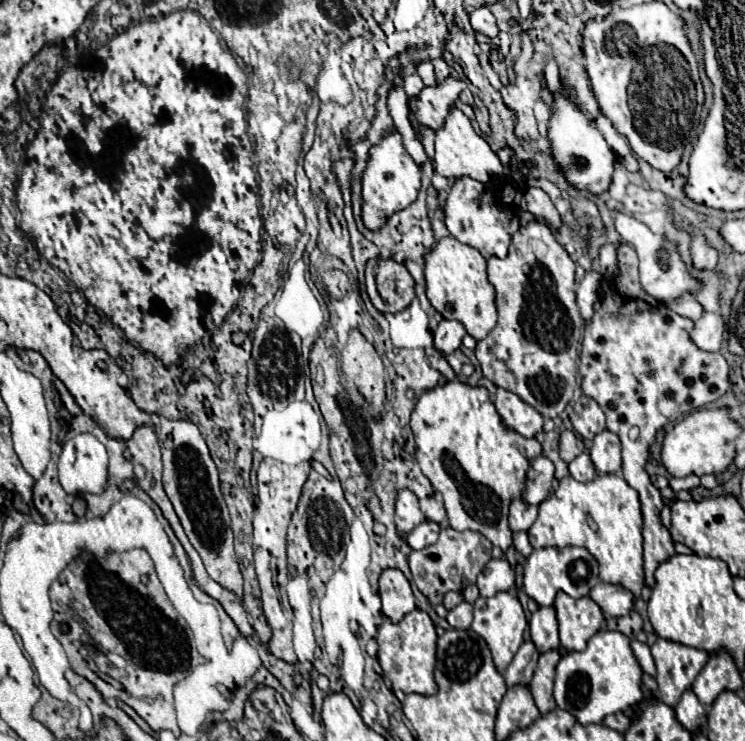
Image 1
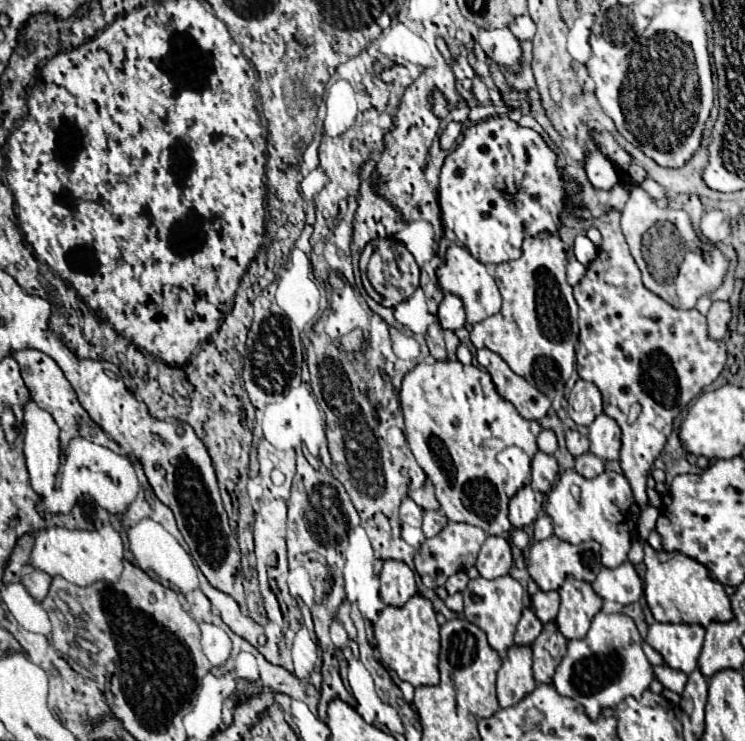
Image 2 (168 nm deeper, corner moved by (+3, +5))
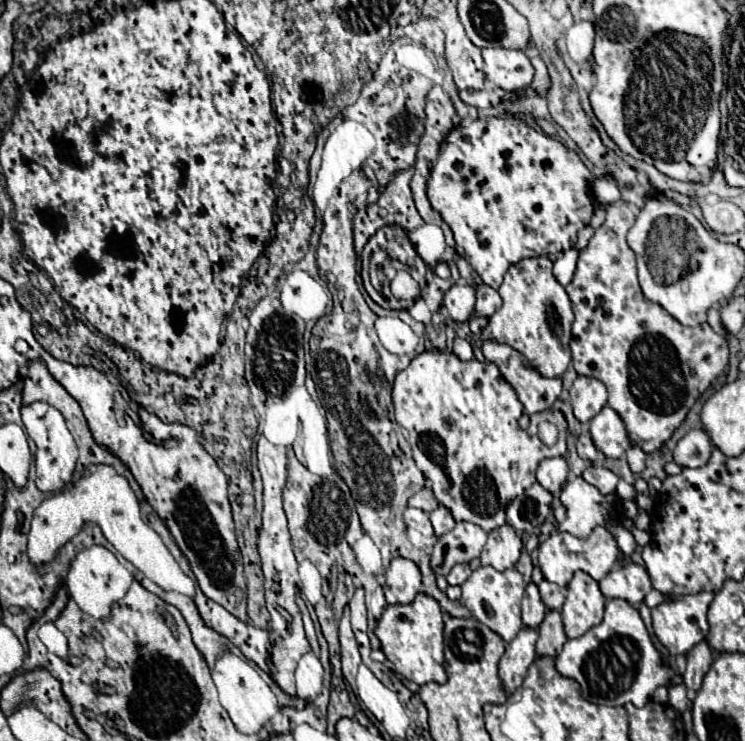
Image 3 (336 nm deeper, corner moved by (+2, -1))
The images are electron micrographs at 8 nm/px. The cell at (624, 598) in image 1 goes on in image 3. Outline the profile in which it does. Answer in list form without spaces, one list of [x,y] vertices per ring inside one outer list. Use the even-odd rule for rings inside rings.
[[[626,563],[612,569],[598,585],[606,599],[624,599],[630,605],[642,603],[646,593],[652,589],[646,569],[636,563]]]

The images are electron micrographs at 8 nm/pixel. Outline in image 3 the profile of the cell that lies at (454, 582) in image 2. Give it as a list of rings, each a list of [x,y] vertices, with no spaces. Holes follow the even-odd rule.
[[[462,563],[462,565],[456,565],[450,571],[450,575],[446,577],[446,581],[448,581],[448,585],[462,585],[466,581],[466,577],[470,577],[470,573],[472,573],[470,567],[466,563]]]

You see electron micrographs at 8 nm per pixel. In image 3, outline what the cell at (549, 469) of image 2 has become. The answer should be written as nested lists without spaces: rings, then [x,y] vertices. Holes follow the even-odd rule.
[[[552,457],[552,459],[544,459],[538,465],[536,471],[536,479],[538,483],[548,489],[550,493],[558,493],[566,481],[568,475],[568,465],[564,461],[564,457]]]

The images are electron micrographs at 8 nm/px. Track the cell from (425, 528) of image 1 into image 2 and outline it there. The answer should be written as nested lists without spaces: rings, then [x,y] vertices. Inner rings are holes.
[[[425,511],[423,515],[423,531],[427,537],[435,537],[447,523],[449,519],[441,511]]]

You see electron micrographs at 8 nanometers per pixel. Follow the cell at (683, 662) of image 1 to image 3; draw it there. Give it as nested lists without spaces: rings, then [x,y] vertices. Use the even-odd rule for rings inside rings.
[[[696,593],[696,595],[686,595],[686,597],[670,597],[656,609],[652,609],[652,625],[656,639],[668,649],[672,657],[678,655],[688,655],[690,649],[702,641],[702,637],[708,635],[708,621],[706,621],[706,611],[708,605],[712,603],[714,593]]]

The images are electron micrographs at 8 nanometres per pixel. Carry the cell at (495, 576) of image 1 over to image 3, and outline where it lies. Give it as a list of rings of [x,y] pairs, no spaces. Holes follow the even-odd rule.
[[[510,525],[494,529],[488,533],[488,543],[482,549],[480,561],[482,565],[490,565],[498,571],[512,569],[520,557],[522,541]]]

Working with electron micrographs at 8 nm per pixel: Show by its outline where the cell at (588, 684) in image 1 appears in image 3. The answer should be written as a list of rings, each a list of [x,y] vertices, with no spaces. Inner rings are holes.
[[[608,599],[602,623],[578,639],[566,641],[562,653],[556,657],[556,669],[562,677],[570,677],[580,685],[586,701],[610,707],[626,703],[642,707],[650,701],[656,687],[668,685],[674,675],[656,651],[640,613],[622,599]]]

